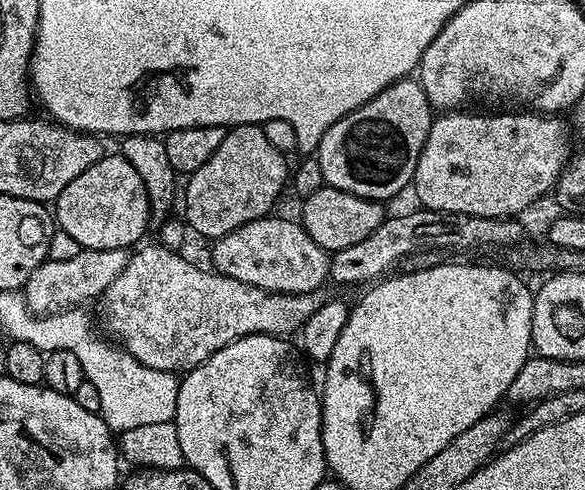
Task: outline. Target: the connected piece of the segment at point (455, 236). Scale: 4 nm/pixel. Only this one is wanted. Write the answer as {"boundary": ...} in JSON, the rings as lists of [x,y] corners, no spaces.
{"boundary":[[[416,209],[406,215],[390,214],[371,233],[371,237],[363,237],[356,245],[347,245],[347,249],[332,252],[329,261],[329,279],[332,282],[365,283],[372,285],[382,277],[388,276],[393,267],[400,264],[408,255],[416,255],[419,251],[473,251],[476,247],[513,247],[522,242],[521,227],[516,218],[488,219],[474,215],[446,215],[440,211]]]}

